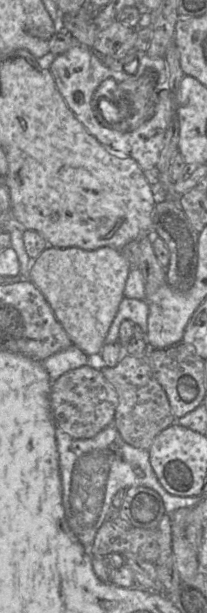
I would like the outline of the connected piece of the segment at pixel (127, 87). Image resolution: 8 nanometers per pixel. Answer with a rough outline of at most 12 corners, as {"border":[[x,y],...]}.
{"border":[[157,75],[123,82],[108,78],[95,91],[120,108],[113,127],[135,130],[155,112]]}

